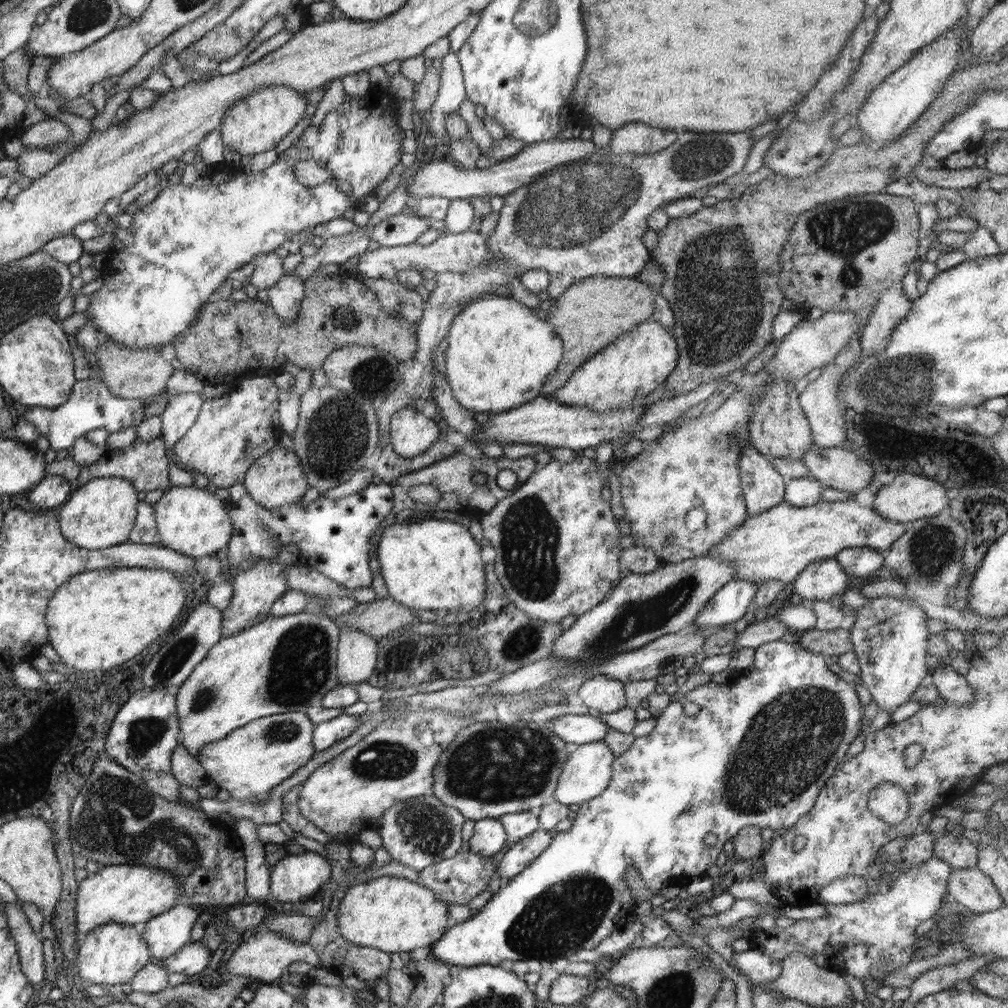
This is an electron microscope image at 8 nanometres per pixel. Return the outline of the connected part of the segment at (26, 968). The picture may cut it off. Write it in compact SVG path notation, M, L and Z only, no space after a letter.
M4 902L4 914L7 927L15 942L19 963L26 978L30 982L38 983L44 979L45 966L42 952L43 938L32 929L28 918L22 911L22 906Z

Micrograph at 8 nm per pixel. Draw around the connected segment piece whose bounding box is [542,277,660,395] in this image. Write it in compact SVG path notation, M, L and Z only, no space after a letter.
M588 277L584 282L572 284L558 298L552 299L552 307L548 312L547 321L552 324L556 334L562 339L564 345L564 358L556 368L556 372L551 372L545 383L542 385L542 395L553 393L557 388L567 383L572 373L578 366L582 366L588 358L592 358L596 352L606 348L616 339L624 336L636 328L638 324L646 322L652 312L654 312L655 294L660 292L658 288L642 282L640 279L632 277Z

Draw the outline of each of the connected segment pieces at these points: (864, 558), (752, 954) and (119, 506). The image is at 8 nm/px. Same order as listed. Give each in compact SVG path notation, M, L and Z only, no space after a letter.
M854 547L841 550L835 559L846 574L868 578L885 563L884 554L868 547Z
M754 949L734 954L734 961L737 968L754 983L776 980L782 972L780 960Z
M116 477L92 479L84 487L80 487L62 504L61 527L65 539L80 548L90 550L105 549L128 541L126 536L132 532L134 520L137 517L138 498L136 496L139 492L136 492L136 489L131 481Z

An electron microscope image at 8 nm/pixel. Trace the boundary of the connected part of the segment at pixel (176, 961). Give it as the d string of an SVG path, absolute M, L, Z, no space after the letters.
M201 940L198 942L188 942L176 955L168 959L158 959L158 965L163 966L169 973L180 972L191 977L201 973L211 960L212 952L208 945Z

